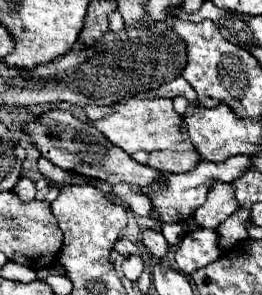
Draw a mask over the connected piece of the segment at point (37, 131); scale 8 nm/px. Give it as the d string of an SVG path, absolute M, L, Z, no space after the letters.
M60 109L48 111L40 115L34 123L26 123L24 131L36 143L38 151L54 165L84 175L88 179L98 179L110 185L118 185L118 183L136 185L140 187L140 193L148 191L148 187L152 187L152 183L160 179L160 171L136 163L128 153L120 151L120 147L108 143L108 139L104 139L104 135L100 135L100 131L96 131L94 125L74 119L68 111L60 111Z

